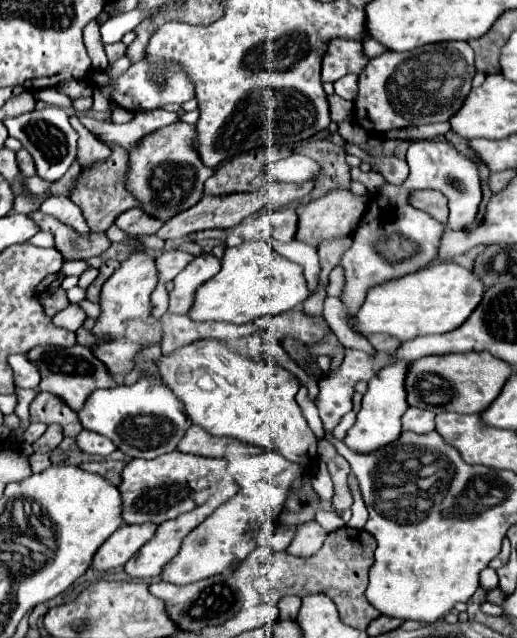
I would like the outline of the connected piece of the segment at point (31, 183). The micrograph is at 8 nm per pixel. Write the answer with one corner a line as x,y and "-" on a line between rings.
36,176
26,178
22,184
24,184
24,188
30,190
32,194
42,194
42,192
48,192
48,188
50,188
50,182
42,182
42,180
36,178

